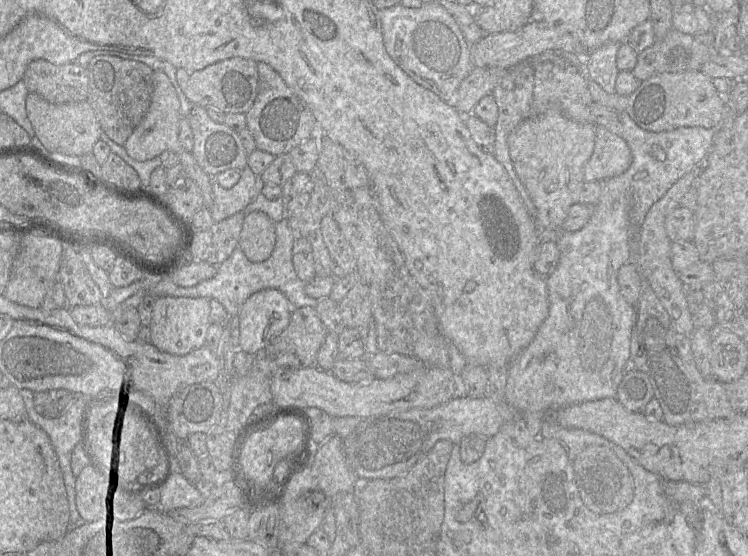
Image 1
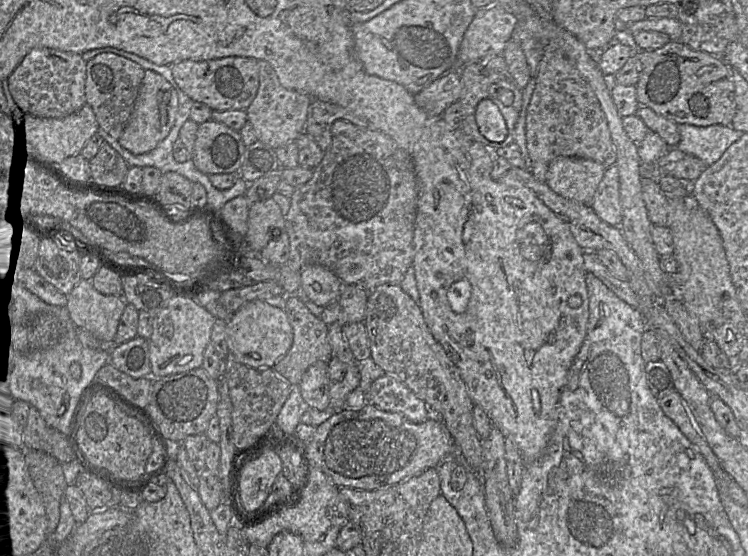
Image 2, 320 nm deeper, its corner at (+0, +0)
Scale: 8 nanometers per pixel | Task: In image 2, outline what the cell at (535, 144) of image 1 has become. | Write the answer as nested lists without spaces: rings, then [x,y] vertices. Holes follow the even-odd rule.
[[[557,157],[548,165],[545,183],[558,195],[589,205],[605,170],[591,159]]]

